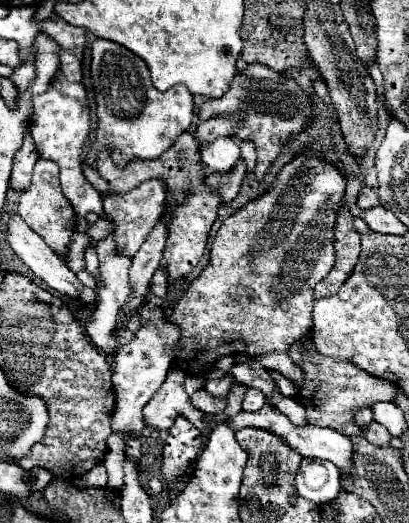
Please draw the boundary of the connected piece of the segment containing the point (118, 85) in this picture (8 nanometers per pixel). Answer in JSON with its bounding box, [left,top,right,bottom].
[86,39,192,167]

